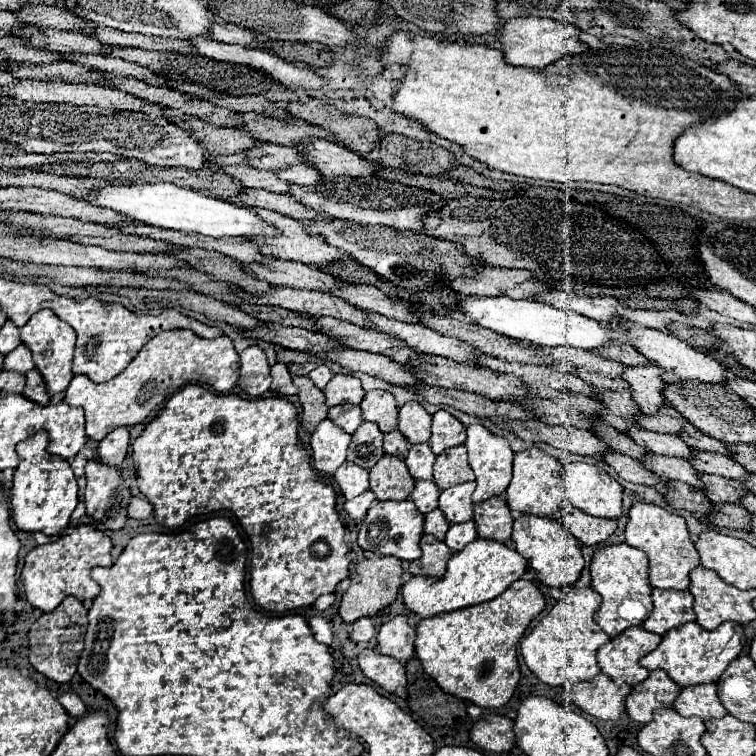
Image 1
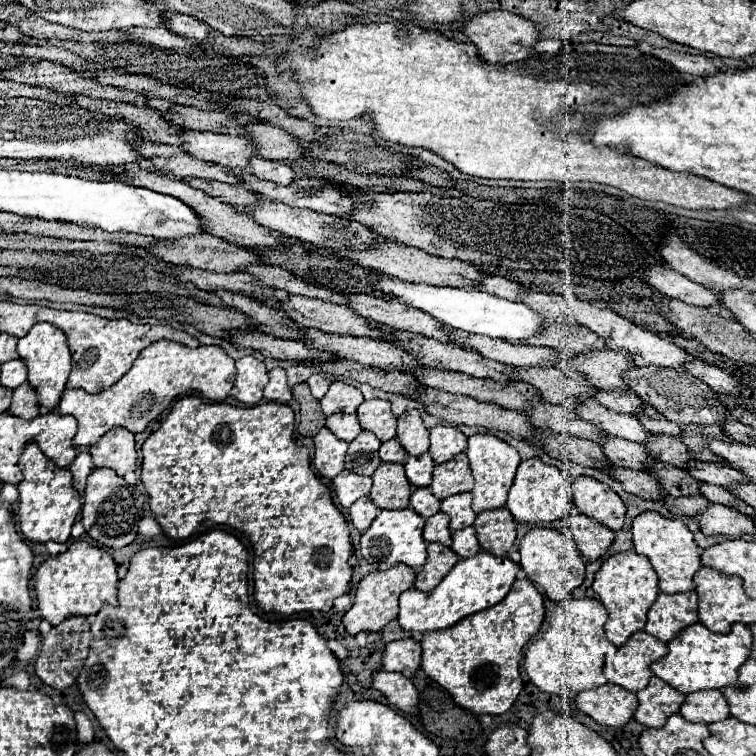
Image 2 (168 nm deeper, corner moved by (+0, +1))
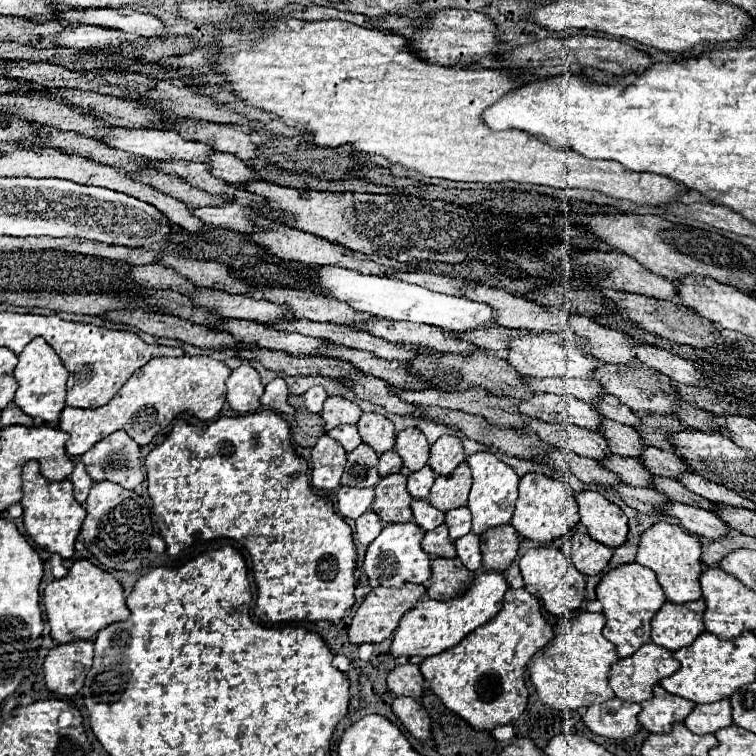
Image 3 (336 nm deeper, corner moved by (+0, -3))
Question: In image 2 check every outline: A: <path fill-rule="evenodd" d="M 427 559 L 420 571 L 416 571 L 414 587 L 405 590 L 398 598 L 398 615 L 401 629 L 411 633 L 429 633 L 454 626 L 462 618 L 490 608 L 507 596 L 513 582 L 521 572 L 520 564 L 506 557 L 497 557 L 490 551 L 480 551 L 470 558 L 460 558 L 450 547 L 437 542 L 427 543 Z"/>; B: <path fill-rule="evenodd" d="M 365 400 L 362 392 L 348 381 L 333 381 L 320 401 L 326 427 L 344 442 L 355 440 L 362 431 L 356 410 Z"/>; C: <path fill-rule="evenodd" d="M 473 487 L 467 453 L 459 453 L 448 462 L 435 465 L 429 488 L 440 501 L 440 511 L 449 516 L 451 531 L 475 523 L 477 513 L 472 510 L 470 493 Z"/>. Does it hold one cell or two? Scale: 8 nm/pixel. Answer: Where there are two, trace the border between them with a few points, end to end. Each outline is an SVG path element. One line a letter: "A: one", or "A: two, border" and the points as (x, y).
A: two, border (460, 558), (427, 591), (414, 587)
B: two, border (355, 413), (335, 412), (326, 417)
C: two, border (469, 492), (452, 493), (439, 500)

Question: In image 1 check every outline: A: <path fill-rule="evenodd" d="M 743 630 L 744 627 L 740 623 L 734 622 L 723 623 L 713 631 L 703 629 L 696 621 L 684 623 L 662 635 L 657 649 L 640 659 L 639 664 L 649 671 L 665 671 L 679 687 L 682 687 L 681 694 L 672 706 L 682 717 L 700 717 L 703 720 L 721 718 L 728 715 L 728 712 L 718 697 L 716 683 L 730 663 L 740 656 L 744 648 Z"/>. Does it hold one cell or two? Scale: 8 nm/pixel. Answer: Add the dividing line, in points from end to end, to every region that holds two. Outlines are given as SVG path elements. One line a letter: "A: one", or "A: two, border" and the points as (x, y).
A: two, border (715, 684), (713, 682), (702, 683), (682, 688)

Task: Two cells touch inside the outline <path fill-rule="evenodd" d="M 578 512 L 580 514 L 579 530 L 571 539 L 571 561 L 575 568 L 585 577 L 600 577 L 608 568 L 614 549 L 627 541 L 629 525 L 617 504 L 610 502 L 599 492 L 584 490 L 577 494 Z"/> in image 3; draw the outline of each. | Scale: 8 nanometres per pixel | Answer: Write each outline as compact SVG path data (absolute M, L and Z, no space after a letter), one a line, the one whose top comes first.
M584 490L577 494L579 528L593 540L609 548L618 548L627 541L629 525L617 504L610 502L599 492Z
M581 529L571 539L571 561L585 577L600 577L608 568L614 548L609 548Z

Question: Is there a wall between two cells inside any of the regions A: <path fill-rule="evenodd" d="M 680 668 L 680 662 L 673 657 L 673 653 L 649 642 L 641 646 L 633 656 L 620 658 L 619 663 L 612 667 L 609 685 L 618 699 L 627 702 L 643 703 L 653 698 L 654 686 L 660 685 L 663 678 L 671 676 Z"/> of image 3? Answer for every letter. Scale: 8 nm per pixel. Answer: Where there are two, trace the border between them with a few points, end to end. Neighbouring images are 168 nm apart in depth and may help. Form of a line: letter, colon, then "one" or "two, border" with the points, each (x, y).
A: one

